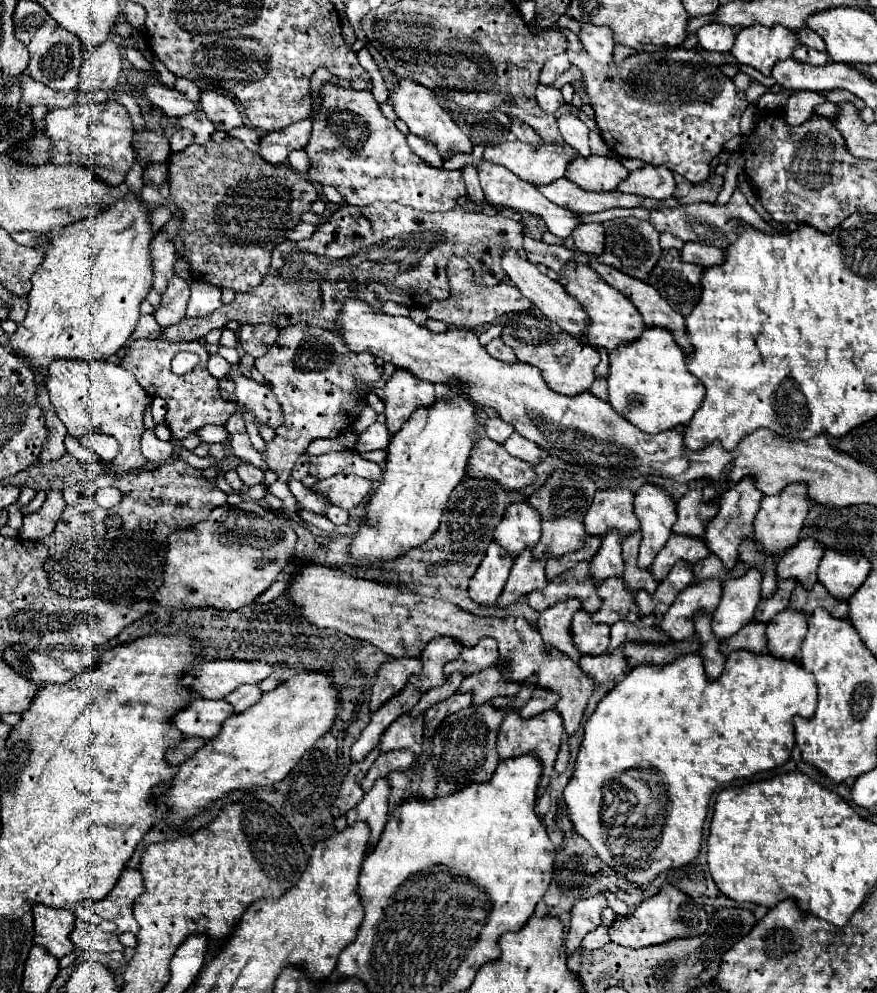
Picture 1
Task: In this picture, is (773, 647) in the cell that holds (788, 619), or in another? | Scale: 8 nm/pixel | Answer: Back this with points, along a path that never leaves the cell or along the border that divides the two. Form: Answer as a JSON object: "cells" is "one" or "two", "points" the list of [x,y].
{"cells":"one","points":[[781,633]]}

